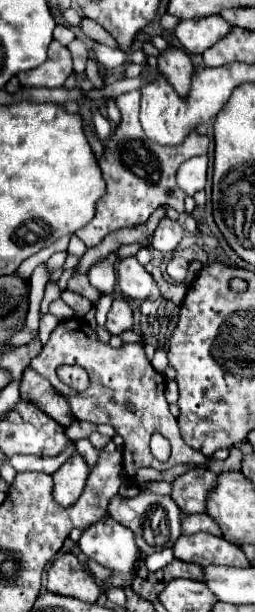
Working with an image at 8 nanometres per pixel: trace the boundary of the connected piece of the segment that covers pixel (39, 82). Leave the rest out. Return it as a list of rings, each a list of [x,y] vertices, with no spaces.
[[[51,43],[49,45],[49,53],[47,53],[47,61],[43,65],[39,65],[37,69],[19,73],[17,79],[21,83],[21,87],[63,87],[65,79],[71,75],[73,71],[73,63],[71,63],[71,53],[67,51],[67,47],[63,47],[61,43]]]

